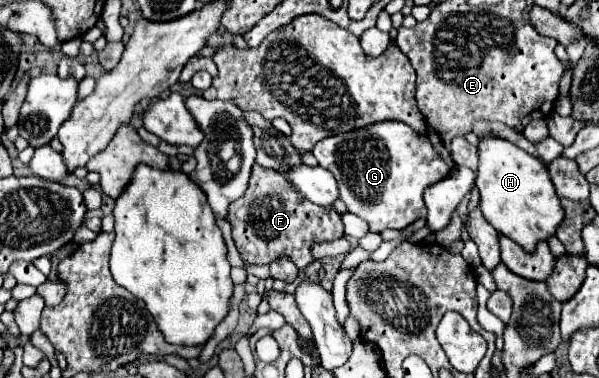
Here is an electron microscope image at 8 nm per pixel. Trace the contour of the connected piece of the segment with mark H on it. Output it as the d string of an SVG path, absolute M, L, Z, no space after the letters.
M486 137L480 141L480 167L476 179L480 191L480 211L492 227L532 253L540 241L556 235L564 219L564 209L554 191L544 165L510 141Z

